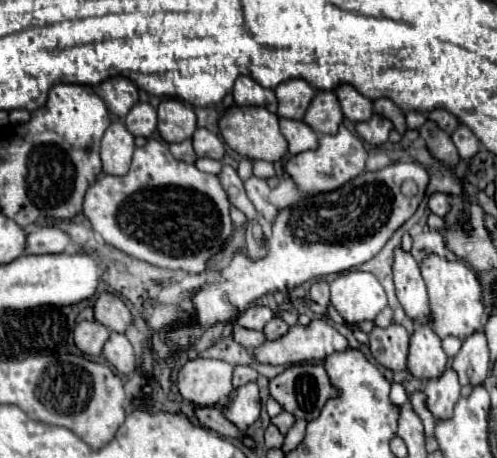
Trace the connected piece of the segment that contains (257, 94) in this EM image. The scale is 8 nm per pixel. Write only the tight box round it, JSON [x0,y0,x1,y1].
[233,75,277,113]

